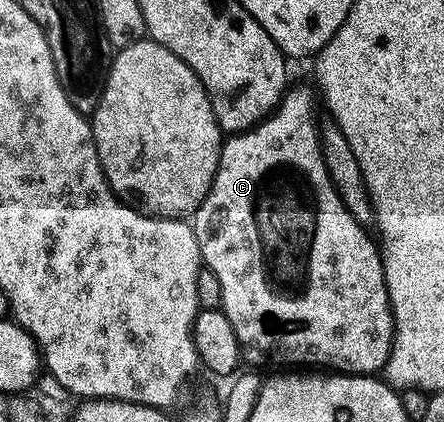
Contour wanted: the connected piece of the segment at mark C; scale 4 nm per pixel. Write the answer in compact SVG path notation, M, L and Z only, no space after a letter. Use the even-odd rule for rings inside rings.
M305 86L286 89L284 98L276 110L257 126L244 130L241 134L226 137L221 144L221 155L217 171L213 177L207 196L201 201L200 208L192 215L191 225L203 266L210 269L219 280L222 289L221 311L231 320L231 328L235 328L235 336L239 338L241 356L246 363L270 362L273 368L320 368L325 372L339 374L376 375L384 371L389 353L393 347L393 309L389 303L389 293L385 283L385 269L381 263L381 251L378 243L369 239L370 231L360 226L347 212L335 184L325 167L321 155L321 132L319 117L313 111L314 91Z

